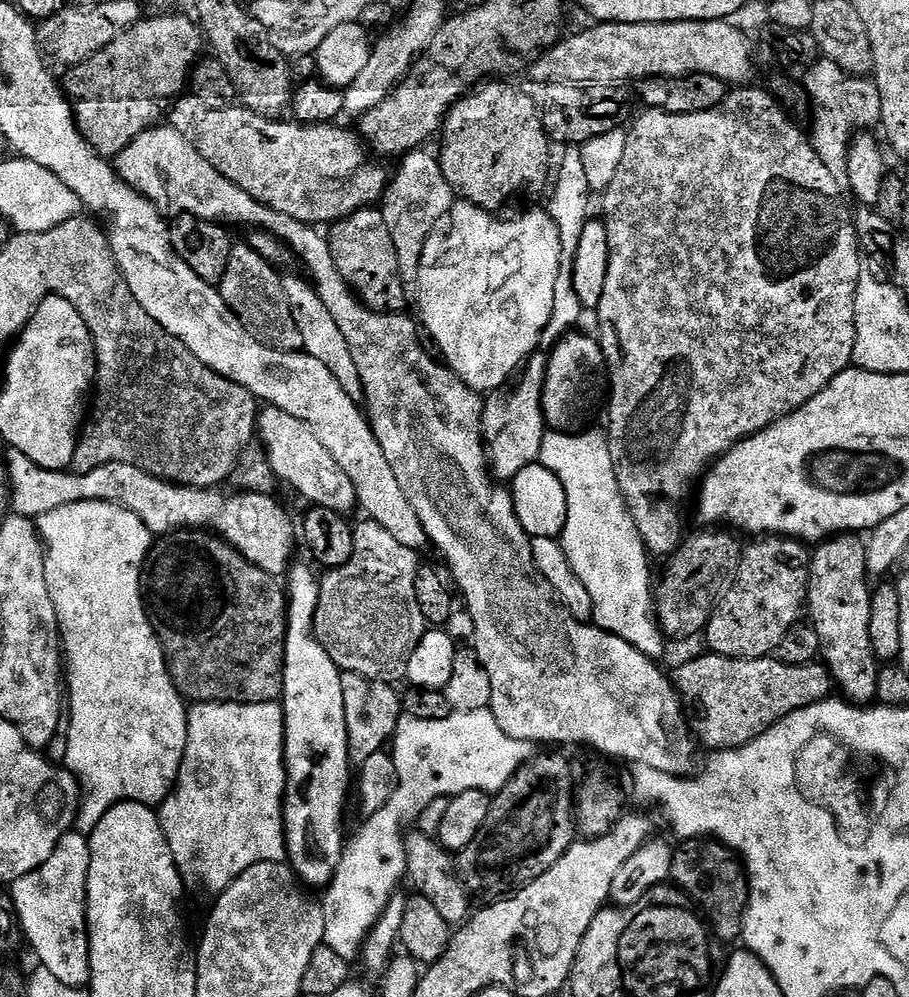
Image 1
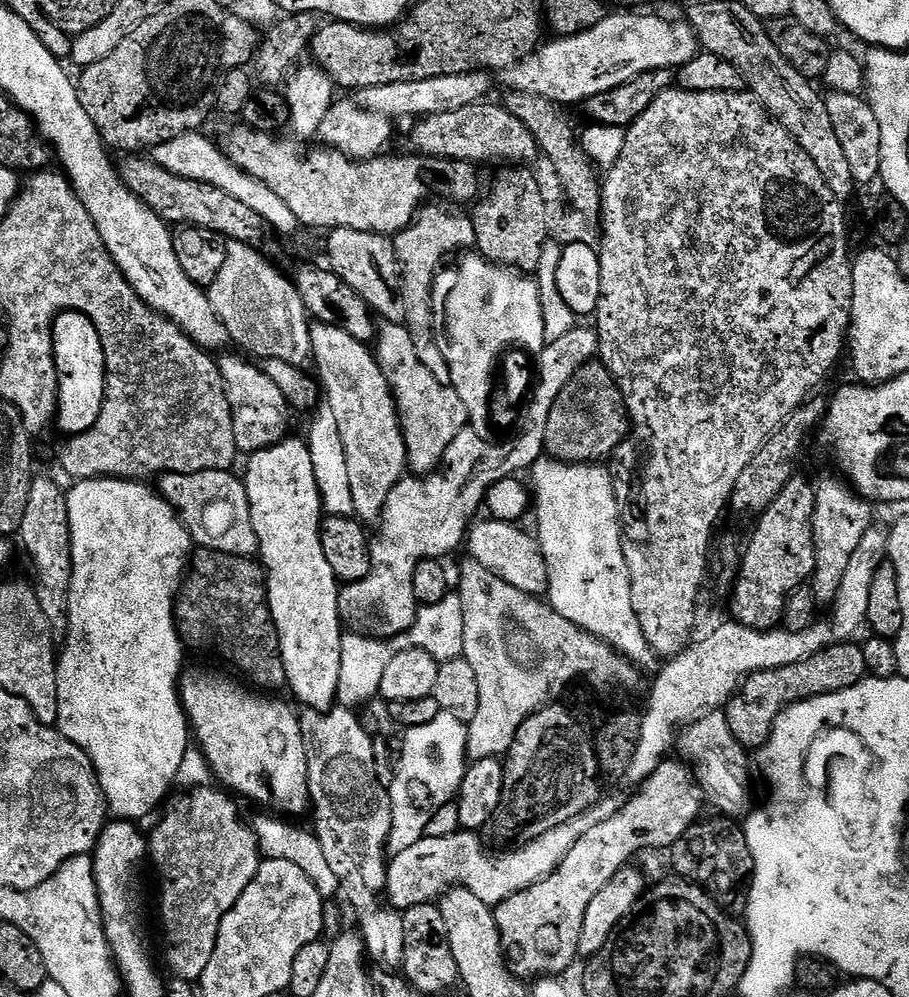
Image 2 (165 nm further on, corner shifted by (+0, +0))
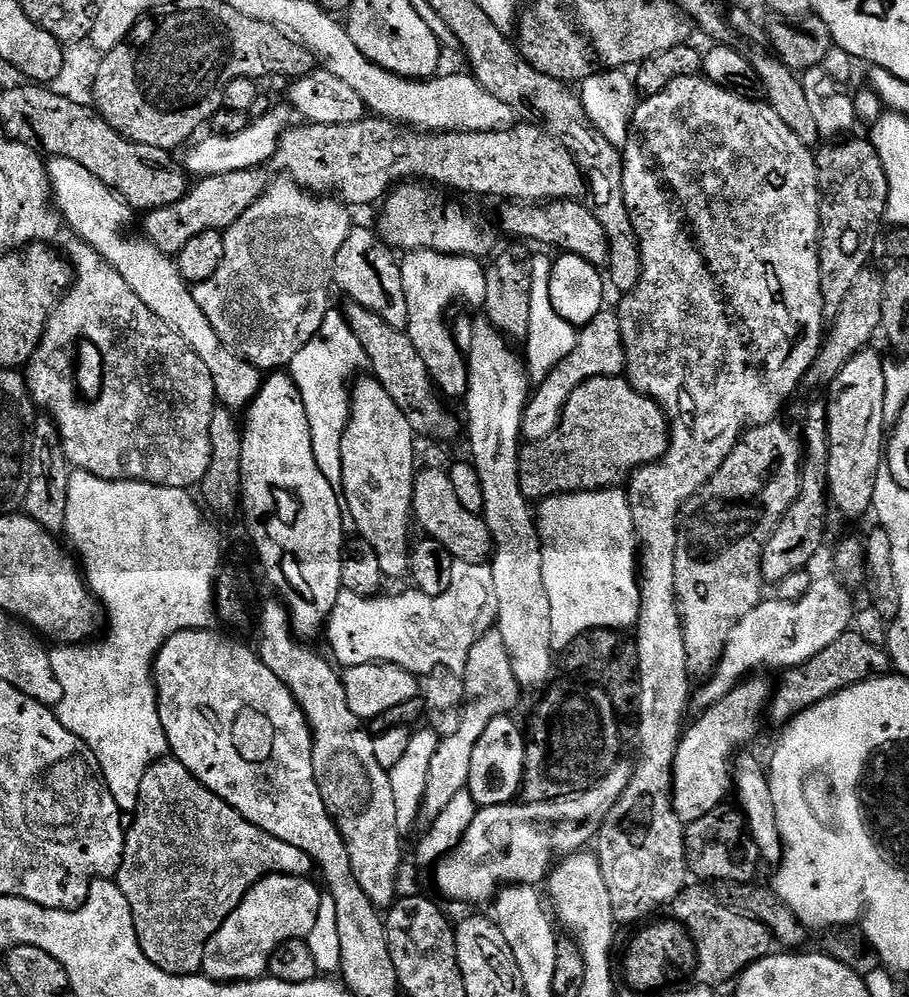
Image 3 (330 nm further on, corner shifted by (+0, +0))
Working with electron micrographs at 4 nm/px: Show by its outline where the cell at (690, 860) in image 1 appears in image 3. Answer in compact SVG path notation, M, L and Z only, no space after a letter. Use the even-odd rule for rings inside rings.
M721 806L710 810L706 818L698 818L698 822L687 825L684 830L684 859L688 861L688 871L697 881L716 880L717 885L722 884L746 884L757 879L756 864L758 865L758 853L752 843L751 836L746 831L746 821L739 807Z

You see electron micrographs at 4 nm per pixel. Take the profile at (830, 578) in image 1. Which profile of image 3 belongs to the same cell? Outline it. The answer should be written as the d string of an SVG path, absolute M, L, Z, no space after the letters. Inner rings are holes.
M872 351L854 354L854 358L842 366L842 374L838 374L826 389L828 502L831 515L840 520L856 520L867 514L876 496L876 475L880 468L882 472L882 461L886 456L886 423L883 418L886 360Z

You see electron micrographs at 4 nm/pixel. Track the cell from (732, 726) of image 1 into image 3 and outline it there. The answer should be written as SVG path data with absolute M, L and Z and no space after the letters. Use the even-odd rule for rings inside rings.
M854 631L842 633L838 639L826 650L822 650L814 658L796 668L787 669L780 680L780 685L775 685L770 699L766 705L766 716L770 721L787 726L789 722L801 716L807 708L813 708L818 702L838 694L855 684L867 680L877 680L879 676L887 676L890 672L890 657L884 648L874 646L874 642L866 642Z

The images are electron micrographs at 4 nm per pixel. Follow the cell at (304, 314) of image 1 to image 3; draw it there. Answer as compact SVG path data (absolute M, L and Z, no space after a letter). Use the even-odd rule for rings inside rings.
M364 374L359 377L351 385L350 399L352 402L352 408L348 411L348 425L346 430L342 434L342 482L339 487L342 489L342 504L346 509L347 519L357 528L359 539L365 540L373 547L374 554L377 555L378 565L381 566L381 570L385 577L390 576L403 576L409 575L409 553L410 553L410 541L408 542L408 520L413 519L412 514L412 485L418 475L418 467L416 468L416 444L414 439L414 433L410 422L402 414L402 410L398 410L398 406L394 403L394 398L390 398L390 394L386 394L386 390L382 390L382 386L376 381L376 377L371 374Z

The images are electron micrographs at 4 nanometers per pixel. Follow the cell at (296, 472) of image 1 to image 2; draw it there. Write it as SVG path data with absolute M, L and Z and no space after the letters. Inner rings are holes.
M243 355L240 356L219 357L218 363L226 392L230 398L237 453L255 454L266 450L272 444L279 444L289 435L290 405L288 399L282 394L282 390L278 390L278 386L274 386L274 382L265 374L259 363L245 358Z

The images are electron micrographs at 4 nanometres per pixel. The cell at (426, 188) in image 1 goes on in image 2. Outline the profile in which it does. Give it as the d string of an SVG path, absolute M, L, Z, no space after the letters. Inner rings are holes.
M436 202L429 203L416 213L410 226L397 232L394 237L396 262L402 277L400 297L406 302L404 327L407 328L410 338L414 338L414 350L418 350L422 366L426 366L426 370L430 370L430 374L434 374L434 378L438 378L438 382L443 384L451 384L452 379L441 341L436 341L436 332L432 329L432 283L436 280L440 263L451 252L459 253L461 250L472 250L476 247L472 217L465 213L463 216L460 212L463 211L453 210Z

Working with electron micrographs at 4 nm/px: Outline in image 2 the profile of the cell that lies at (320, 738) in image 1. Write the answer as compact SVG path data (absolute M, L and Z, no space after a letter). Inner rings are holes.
M285 438L279 444L272 444L266 450L255 453L251 457L252 460L248 464L248 473L243 473L242 479L248 497L250 498L250 514L254 522L254 534L258 534L258 542L260 543L259 555L264 556L262 559L262 567L268 577L268 605L272 611L272 617L276 623L276 629L280 635L280 657L284 659L286 666L286 678L288 679L287 687L292 688L292 692L298 699L304 703L303 707L308 710L317 712L326 712L329 708L337 703L336 691L339 686L339 670L342 663L342 621L340 618L340 590L341 581L337 579L334 570L331 569L330 562L327 561L326 553L323 550L322 538L320 537L321 521L322 521L322 505L320 503L320 490L318 488L318 478L314 476L314 462L310 458L310 450L307 443L303 439L292 440L293 438Z

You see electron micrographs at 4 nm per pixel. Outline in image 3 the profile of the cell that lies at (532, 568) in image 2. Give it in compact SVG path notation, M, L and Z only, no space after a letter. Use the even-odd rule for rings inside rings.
M428 468L417 475L412 485L412 514L415 523L425 528L431 539L441 543L449 554L466 563L481 563L493 555L494 545L488 527L477 513L466 510L454 494L451 475L440 468Z

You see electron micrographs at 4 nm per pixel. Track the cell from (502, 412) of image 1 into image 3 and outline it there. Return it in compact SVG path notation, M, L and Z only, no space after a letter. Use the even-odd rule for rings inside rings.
M611 310L599 312L588 324L581 327L571 354L564 358L540 385L537 385L529 397L528 405L524 409L521 437L529 443L546 438L557 428L566 399L570 398L575 388L592 377L619 376L626 367L620 317Z

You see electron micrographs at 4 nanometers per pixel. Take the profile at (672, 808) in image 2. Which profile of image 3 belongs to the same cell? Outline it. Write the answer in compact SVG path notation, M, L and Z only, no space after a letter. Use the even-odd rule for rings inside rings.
M748 678L737 684L726 698L703 709L692 725L683 729L680 745L672 763L672 809L680 823L687 826L706 818L710 810L721 807L729 799L734 782L734 757L760 732L760 719L766 716L770 684Z

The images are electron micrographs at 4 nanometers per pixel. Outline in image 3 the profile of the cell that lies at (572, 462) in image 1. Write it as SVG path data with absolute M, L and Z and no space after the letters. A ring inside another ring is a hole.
M614 487L600 488L597 492L564 492L560 496L551 496L539 501L535 522L542 554L542 582L546 586L546 598L550 598L553 649L562 650L570 646L574 638L595 628L631 629L640 617L640 585L638 541L627 491Z

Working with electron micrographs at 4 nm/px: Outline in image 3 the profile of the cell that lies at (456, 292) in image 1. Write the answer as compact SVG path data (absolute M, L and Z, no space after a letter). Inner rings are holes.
M487 319L455 321L454 335L461 352L466 354L468 361L468 394L463 397L462 404L468 407L468 444L472 447L471 463L474 465L482 494L484 495L484 510L482 519L492 535L494 555L490 565L494 578L494 605L497 608L495 627L500 633L502 642L512 660L514 678L521 689L543 689L552 676L554 668L554 649L552 647L552 631L550 630L550 598L546 598L546 586L542 582L542 554L540 553L540 538L530 509L529 501L520 492L520 450L522 447L521 424L524 409L530 397L530 381L525 361L516 357L511 343L501 336Z

